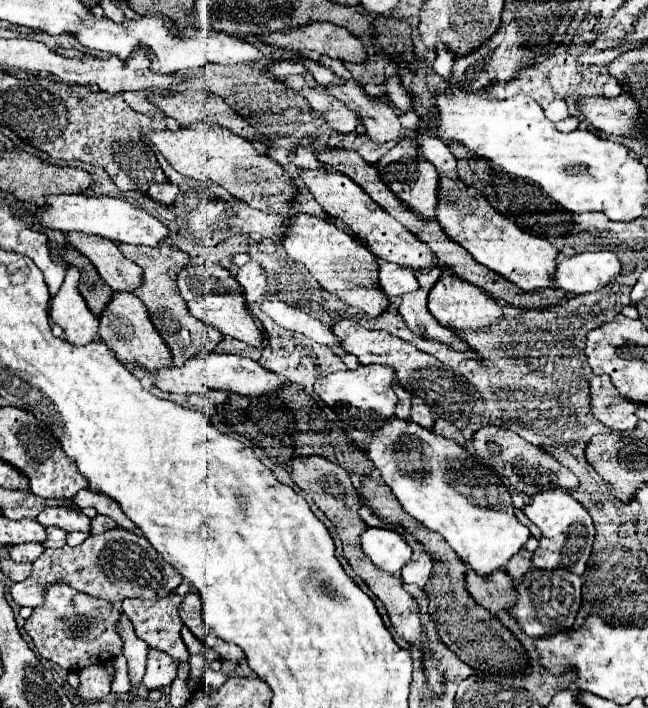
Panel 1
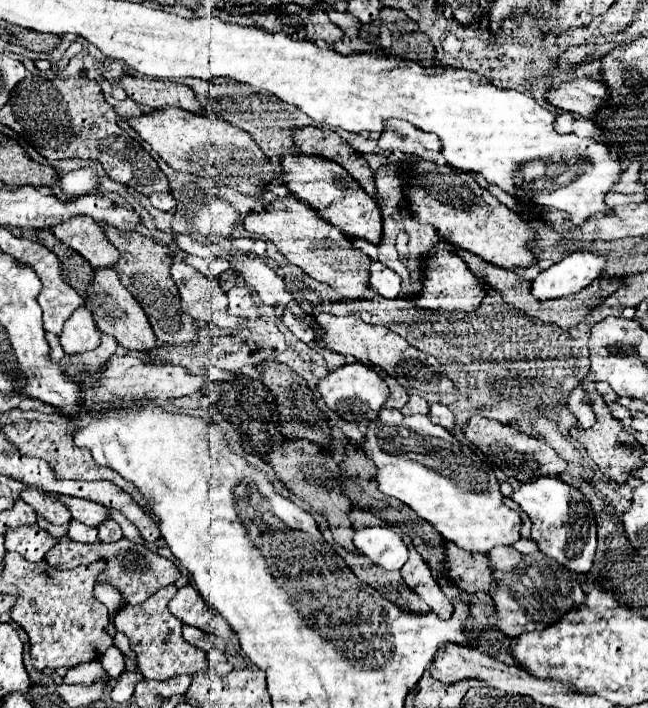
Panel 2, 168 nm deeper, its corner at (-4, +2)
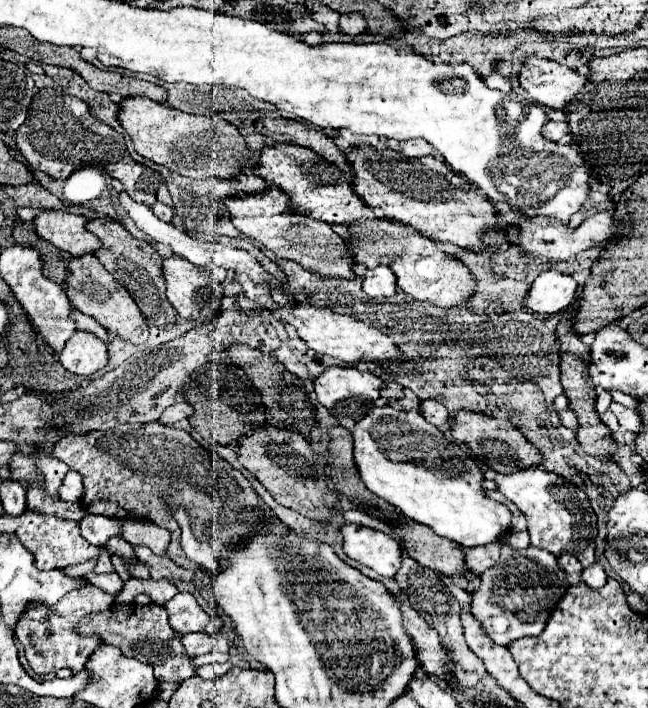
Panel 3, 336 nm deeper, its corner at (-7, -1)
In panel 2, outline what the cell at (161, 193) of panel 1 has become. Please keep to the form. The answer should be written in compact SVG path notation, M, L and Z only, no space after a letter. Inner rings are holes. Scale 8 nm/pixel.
M155 193L149 197L151 205L159 211L167 211L167 213L173 213L175 211L175 199L171 193Z

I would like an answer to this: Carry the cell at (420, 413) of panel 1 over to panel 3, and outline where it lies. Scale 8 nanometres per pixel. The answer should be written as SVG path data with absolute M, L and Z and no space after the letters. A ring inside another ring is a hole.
M404 390L404 398L402 400L396 400L396 402L388 402L388 404L392 404L394 408L398 408L398 410L420 410L420 404L422 404L422 400L412 392L412 390Z

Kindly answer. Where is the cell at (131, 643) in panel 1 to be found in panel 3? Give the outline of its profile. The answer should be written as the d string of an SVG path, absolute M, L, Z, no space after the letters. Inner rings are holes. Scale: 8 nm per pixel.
M110 572L110 574L100 574L100 576L96 576L96 574L88 574L88 578L90 578L90 582L94 584L94 586L98 586L98 588L102 588L104 592L108 592L108 594L118 594L120 590L122 590L122 586L124 586L124 582L120 580L120 576L116 574L116 572Z

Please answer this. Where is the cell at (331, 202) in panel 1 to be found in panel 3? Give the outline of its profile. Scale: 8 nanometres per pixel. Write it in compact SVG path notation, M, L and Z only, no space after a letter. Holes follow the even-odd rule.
M294 144L268 146L260 154L256 174L266 182L282 188L290 196L290 208L296 208L296 214L344 226L354 224L358 218L374 218L374 210L364 204L364 200L354 192L354 184L350 180L344 180L334 164L330 164L310 148Z

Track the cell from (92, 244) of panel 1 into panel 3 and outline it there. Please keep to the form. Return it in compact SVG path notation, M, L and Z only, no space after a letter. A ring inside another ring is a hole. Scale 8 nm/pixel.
M44 210L34 218L34 222L40 238L48 240L64 252L70 252L72 256L84 256L88 252L92 254L102 246L98 236L86 230L88 220L84 216L64 210Z

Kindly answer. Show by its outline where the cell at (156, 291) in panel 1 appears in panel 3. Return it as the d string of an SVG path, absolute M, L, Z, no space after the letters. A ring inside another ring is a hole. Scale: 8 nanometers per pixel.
M96 218L96 220L88 222L88 230L102 240L102 248L98 252L94 252L94 256L130 292L130 296L136 300L136 304L142 310L142 314L146 316L146 320L154 322L156 328L164 328L170 322L174 322L178 318L178 314L174 312L172 304L166 300L166 292L164 292L166 284L162 280L164 256L160 256L156 252L156 248L152 244L148 244L146 240L134 238L120 222Z

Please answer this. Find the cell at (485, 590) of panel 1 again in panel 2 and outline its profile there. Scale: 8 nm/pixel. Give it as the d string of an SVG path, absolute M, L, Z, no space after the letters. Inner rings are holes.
M445 541L445 563L447 579L461 591L477 593L495 589L495 577L489 569L487 555L463 551L455 543Z

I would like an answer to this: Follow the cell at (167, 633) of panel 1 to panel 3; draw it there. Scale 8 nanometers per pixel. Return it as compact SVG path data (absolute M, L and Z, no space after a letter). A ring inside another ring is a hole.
M112 604L106 612L90 614L84 622L78 624L80 632L84 634L98 634L104 644L112 644L122 650L124 656L128 658L138 658L140 662L146 662L154 668L154 676L158 682L184 682L186 678L196 674L196 666L192 664L192 658L186 654L182 648L180 636L170 628L168 624L168 614L164 606L158 604L148 604L148 606L138 606L138 604L128 604L128 606L118 606Z

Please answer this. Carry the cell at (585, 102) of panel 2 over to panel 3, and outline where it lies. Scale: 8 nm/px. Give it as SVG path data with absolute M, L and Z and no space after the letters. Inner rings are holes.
M530 56L520 68L520 86L534 98L534 102L564 110L570 100L582 92L586 78L552 60Z

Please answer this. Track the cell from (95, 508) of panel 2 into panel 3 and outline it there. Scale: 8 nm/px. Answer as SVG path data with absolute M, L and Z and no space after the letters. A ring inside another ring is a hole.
M122 520L122 536L132 546L134 544L148 546L158 556L164 556L168 544L170 544L168 530L156 526L150 520Z

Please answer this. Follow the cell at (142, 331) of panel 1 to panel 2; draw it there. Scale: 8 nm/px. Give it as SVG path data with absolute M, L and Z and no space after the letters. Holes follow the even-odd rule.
M95 269L95 277L91 285L87 287L85 307L93 313L97 329L113 335L121 347L131 349L131 351L145 351L145 349L155 347L155 333L147 321L147 315L143 313L141 305L125 287L117 287L115 275L117 275L115 269Z

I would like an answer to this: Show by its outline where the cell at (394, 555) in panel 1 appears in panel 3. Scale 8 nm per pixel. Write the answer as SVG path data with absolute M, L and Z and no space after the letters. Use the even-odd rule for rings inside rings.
M344 524L344 552L380 576L396 576L400 568L400 544L388 534L356 524Z

